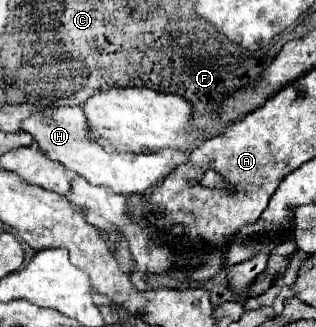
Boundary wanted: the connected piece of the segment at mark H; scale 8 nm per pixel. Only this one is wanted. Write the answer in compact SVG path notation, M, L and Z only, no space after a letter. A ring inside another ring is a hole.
M56 106L44 110L38 108L32 116L28 116L22 122L22 130L32 134L34 142L48 158L64 164L70 172L84 176L90 184L108 186L118 194L136 194L144 192L152 184L158 184L162 180L164 162L170 162L170 150L140 152L140 154L106 152L106 148L100 146L100 142L90 138L90 130L86 130L86 120L82 118L80 108L68 108L68 106Z

